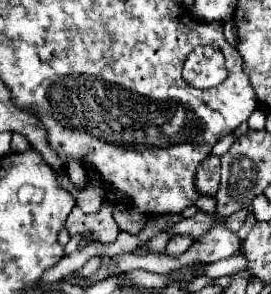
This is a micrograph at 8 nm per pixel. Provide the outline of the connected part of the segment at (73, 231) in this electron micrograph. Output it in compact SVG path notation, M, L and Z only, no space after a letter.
M104 201L100 211L84 215L80 211L80 207L74 207L66 219L66 231L70 233L70 237L82 233L88 239L96 239L102 243L114 243L118 237L118 225L112 217L112 203Z

